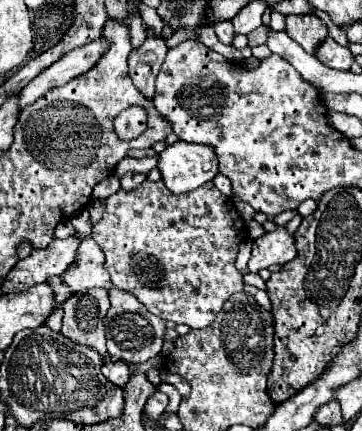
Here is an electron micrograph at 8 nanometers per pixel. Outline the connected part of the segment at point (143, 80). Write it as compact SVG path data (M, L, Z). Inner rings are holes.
M147 26L145 32L147 32L147 38L143 40L141 48L131 50L129 54L129 76L143 96L153 98L155 96L155 76L165 60L167 44L163 36L157 36L153 32L151 26Z

